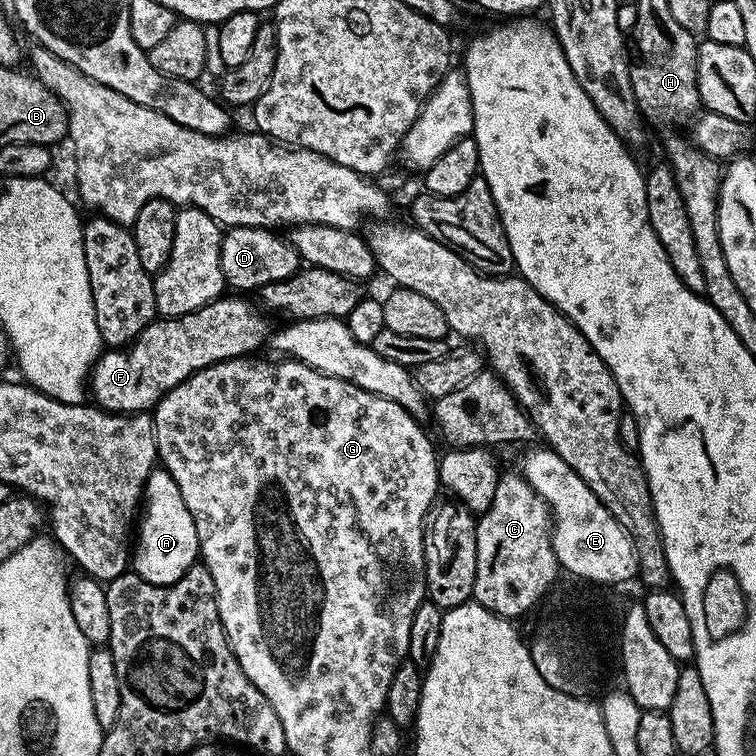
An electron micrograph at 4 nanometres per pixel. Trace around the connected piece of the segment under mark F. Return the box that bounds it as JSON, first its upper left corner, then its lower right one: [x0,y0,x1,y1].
[90,294,270,413]

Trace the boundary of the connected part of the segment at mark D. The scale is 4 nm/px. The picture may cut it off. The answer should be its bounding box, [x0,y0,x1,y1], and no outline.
[220,227,302,291]

